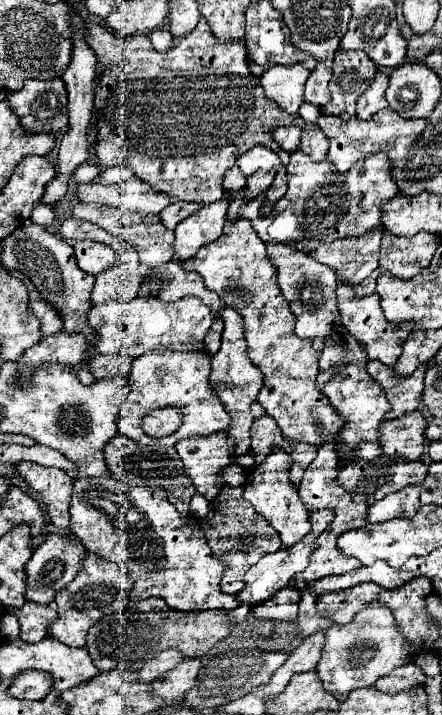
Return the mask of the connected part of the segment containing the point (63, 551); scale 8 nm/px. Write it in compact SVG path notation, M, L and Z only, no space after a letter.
M63 533L47 535L47 539L35 549L31 561L25 567L25 571L29 575L29 579L27 579L27 599L41 603L41 605L51 603L53 595L79 575L85 557L87 557L87 549L83 547L83 543L75 535L63 535Z

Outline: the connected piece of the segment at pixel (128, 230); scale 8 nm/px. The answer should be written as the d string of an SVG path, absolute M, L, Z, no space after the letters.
M79 203L73 209L73 217L77 219L85 219L91 221L95 225L99 225L101 229L105 229L111 235L123 237L127 243L131 243L141 259L143 267L155 267L155 265L163 265L171 259L175 259L171 245L175 241L175 233L171 229L167 229L161 221L159 215L145 215L145 213L133 213L133 211L121 211L121 209L113 209L113 207L105 207L105 205L89 205L89 203Z

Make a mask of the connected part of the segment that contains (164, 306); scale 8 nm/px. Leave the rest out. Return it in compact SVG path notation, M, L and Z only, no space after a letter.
M135 297L133 301L107 301L103 305L93 305L91 311L87 313L89 325L93 325L93 329L99 335L99 343L97 347L93 347L93 351L97 353L117 353L121 349L129 349L131 357L139 357L143 353L149 353L151 349L173 349L173 351L185 351L187 343L189 349L203 349L203 337L209 331L211 323L217 319L217 313L213 309L209 309L199 297L185 297L185 299L177 299L177 301L161 301L159 297Z

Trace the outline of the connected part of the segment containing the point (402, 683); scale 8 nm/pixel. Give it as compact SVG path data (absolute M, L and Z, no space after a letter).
M407 663L403 667L397 667L391 675L377 679L375 687L387 693L399 693L411 689L413 685L421 685L423 681L425 681L425 673L415 663Z

